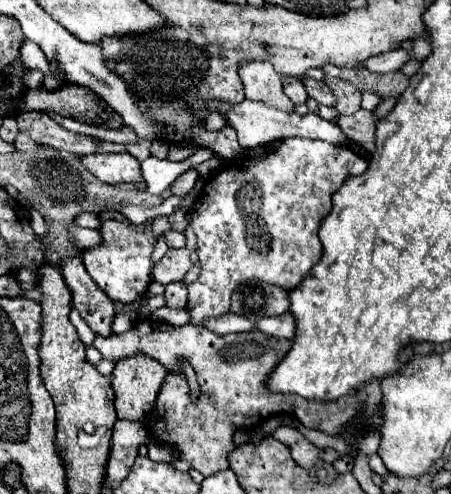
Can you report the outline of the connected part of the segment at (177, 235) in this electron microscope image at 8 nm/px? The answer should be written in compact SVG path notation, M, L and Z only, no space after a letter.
M166 231L166 245L168 247L184 247L186 245L186 237L182 231Z

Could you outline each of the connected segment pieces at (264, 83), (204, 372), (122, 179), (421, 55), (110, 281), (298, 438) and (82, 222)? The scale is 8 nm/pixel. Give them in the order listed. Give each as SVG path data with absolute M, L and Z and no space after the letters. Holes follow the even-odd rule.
M244 61L240 63L240 79L244 83L244 91L246 97L252 99L260 99L268 105L274 105L276 109L294 111L294 105L284 99L282 93L282 83L280 83L280 75L276 73L274 65L268 61Z
M144 319L138 321L130 331L120 335L108 335L108 337L96 335L92 345L102 353L104 359L114 363L124 357L144 353L164 365L168 375L164 377L164 383L156 397L156 415L152 415L152 419L148 421L150 433L154 439L172 445L182 461L190 463L192 469L208 477L210 473L228 469L226 453L232 451L232 433L238 427L252 429L254 425L262 423L272 415L286 413L296 417L308 429L318 429L322 433L340 433L340 429L344 429L344 425L352 421L356 409L360 409L356 391L332 403L316 403L302 399L302 409L292 407L290 397L270 393L264 387L264 381L268 373L288 353L290 343L292 341L288 339L268 337L260 331L242 335L232 333L220 337L206 327L194 327L194 325L172 327L154 319ZM180 359L188 361L196 373L196 381L200 387L200 395L196 401L190 399L188 379L182 367L178 365Z
M130 153L84 155L82 165L102 183L138 183L138 189L146 189L140 165Z
M416 37L416 39L412 39L414 41L414 47L412 47L412 51L414 51L414 57L416 59L426 59L428 55L430 55L430 43L428 43L428 39L426 37Z
M106 219L98 229L102 235L102 243L96 247L86 247L82 253L82 261L94 283L112 299L122 303L132 303L140 295L148 291L152 281L152 251L156 245L156 237L152 231L152 221L144 223L144 229L134 229L132 223Z
M280 426L271 436L290 449L290 455L296 461L296 465L300 465L304 469L312 469L316 465L318 449L302 433L298 433L298 430L289 426Z
M80 213L74 217L74 225L80 225L80 227L90 227L90 229L98 229L100 227L100 221L94 213Z

